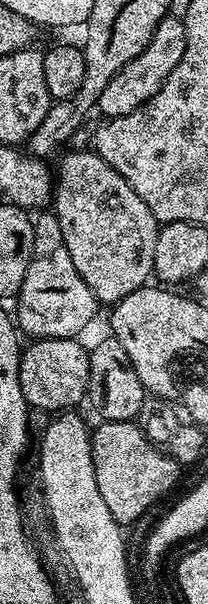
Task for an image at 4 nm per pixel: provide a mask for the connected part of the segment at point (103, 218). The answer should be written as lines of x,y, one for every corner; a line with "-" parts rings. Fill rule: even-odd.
95,150
72,151
61,161
60,175
58,171
54,179
54,207
55,203
54,214
58,225
62,225
62,241
66,241
66,249
70,253
70,261
74,261
74,269
78,269
82,281
86,281
86,285
90,285
97,304
104,305
104,303
108,303
107,305
115,305
119,299
134,293
139,287
145,286
153,278
154,245
158,245
158,233
160,232
161,224
156,222
154,213
150,213
150,209
146,206
146,201
142,201
142,197
138,197
138,193
134,193
134,189
130,189
127,181
104,158
96,154

